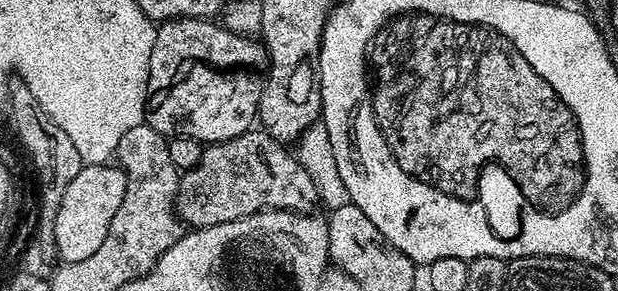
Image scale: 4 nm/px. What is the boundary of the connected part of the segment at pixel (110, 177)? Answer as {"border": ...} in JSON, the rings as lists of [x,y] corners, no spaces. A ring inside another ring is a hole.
{"border":[[[106,162],[81,166],[78,177],[66,185],[66,193],[62,193],[62,205],[58,205],[58,213],[54,217],[52,243],[63,262],[86,261],[86,257],[91,257],[101,247],[102,241],[106,241],[106,233],[110,233],[110,221],[114,221],[114,213],[118,213],[122,197],[126,197],[127,184],[128,175],[119,165]]]}

